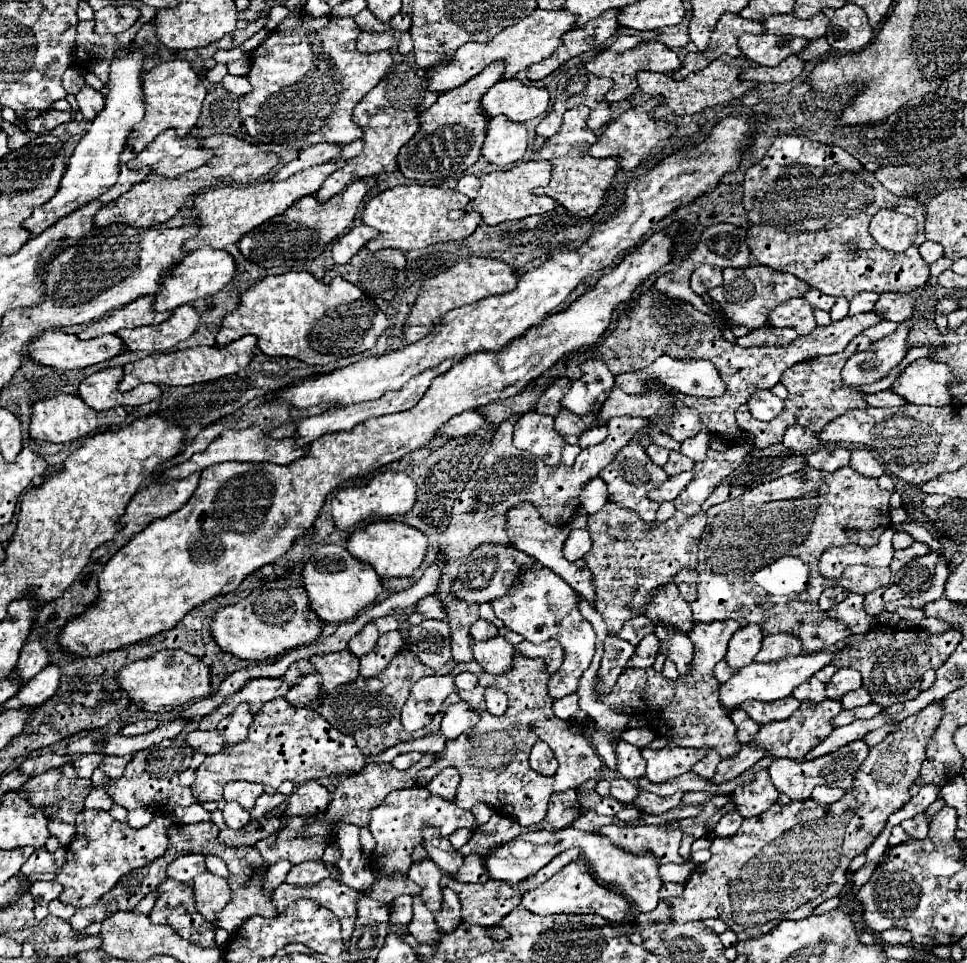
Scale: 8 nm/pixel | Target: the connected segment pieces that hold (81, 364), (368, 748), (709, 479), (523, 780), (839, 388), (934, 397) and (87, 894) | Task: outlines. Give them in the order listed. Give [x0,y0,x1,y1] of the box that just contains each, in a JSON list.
[[27,331,123,369],[311,649,455,757],[673,443,751,515],[415,653,603,827],[737,335,871,449],[891,359,951,405],[55,809,171,907]]

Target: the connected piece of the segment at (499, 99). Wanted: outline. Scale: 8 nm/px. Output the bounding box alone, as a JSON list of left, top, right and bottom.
[481,79,547,123]

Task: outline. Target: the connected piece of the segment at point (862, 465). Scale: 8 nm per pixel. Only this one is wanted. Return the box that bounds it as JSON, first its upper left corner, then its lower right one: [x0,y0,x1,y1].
[851,449,885,477]

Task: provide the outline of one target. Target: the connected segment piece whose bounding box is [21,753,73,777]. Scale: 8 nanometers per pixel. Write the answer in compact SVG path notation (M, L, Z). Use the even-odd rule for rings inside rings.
M45 753L45 755L33 755L33 757L29 757L21 765L21 769L23 769L25 775L35 777L39 773L45 773L51 767L59 767L59 765L65 765L65 763L73 763L73 757L57 755L57 753Z

